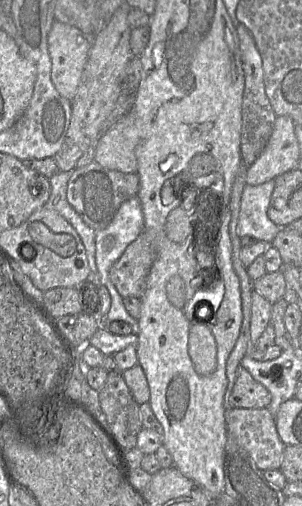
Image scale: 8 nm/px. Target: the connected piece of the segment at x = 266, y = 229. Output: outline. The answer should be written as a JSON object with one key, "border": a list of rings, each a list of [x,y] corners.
{"border":[[[275,179],[260,185],[244,187],[237,226],[240,238],[249,235],[257,241],[272,244],[281,229],[267,215],[274,186]]]}

